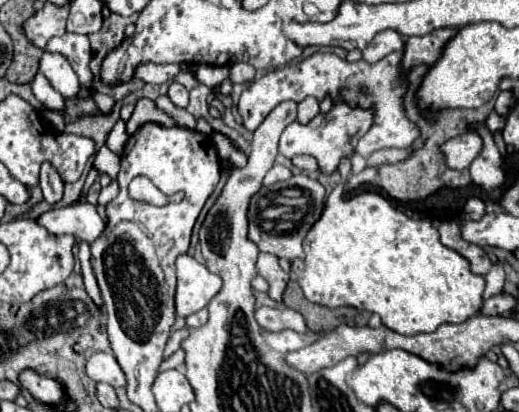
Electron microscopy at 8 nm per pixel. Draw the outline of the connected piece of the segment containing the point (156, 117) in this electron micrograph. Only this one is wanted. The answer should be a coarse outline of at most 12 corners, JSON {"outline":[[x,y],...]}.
{"outline":[[140,99],[134,115],[126,123],[132,135],[148,121],[174,127],[168,113],[156,109],[154,101]]}

